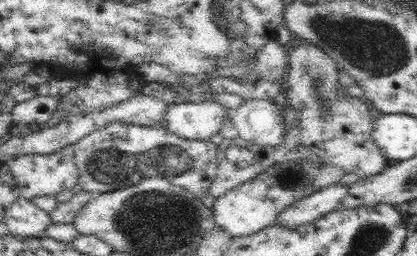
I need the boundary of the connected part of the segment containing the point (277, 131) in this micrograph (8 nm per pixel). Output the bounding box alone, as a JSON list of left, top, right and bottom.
[230,99,286,146]

